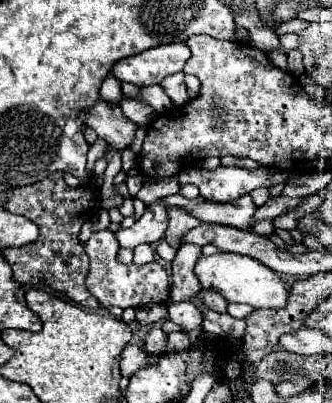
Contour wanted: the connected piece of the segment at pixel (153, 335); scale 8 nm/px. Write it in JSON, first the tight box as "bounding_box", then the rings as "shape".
{"bounding_box":[144,328,167,354],"shape":[[[150,328],[144,338],[144,348],[150,354],[162,354],[166,351],[167,334],[160,328]]]}

